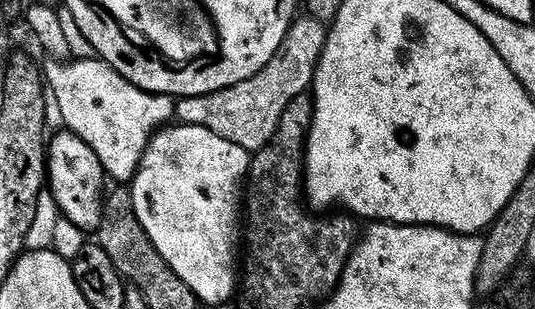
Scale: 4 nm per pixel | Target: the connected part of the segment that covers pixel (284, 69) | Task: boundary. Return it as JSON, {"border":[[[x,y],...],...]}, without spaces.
{"border":[[[296,18],[285,41],[281,41],[281,49],[277,49],[273,61],[269,61],[265,69],[241,85],[178,102],[178,120],[190,126],[207,128],[246,151],[258,153],[273,137],[281,121],[281,113],[285,113],[285,105],[298,95],[308,94],[314,84],[315,70],[327,44],[327,32],[328,28],[313,18]]]}

